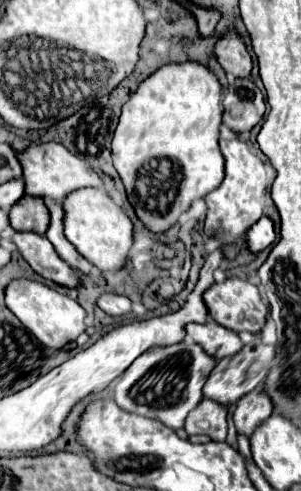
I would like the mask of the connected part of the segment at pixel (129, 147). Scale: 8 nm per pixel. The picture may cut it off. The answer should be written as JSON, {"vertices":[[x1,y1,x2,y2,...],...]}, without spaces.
{"vertices":[[191,61,161,67,123,105,111,143,113,167,125,185,131,207,151,233,171,229,195,199,221,185,225,177,225,159,219,151,221,117,217,77]]}

